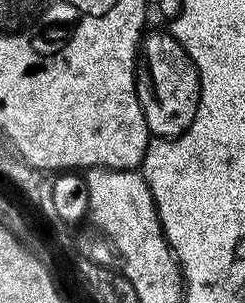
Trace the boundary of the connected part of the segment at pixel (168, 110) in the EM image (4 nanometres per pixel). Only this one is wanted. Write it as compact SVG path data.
M148 30L139 45L139 65L135 69L137 97L141 101L141 113L145 113L147 130L160 139L173 139L184 135L197 117L197 105L201 85L197 65L181 49L181 45L168 33Z

